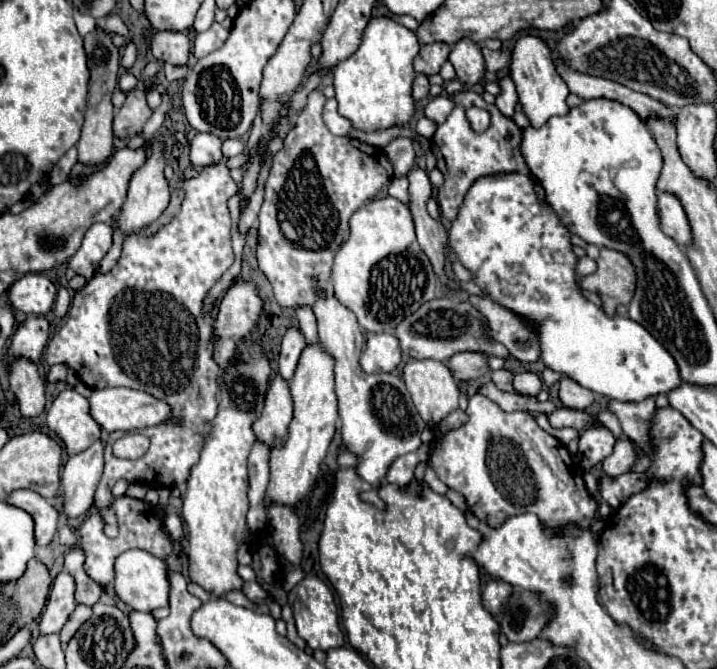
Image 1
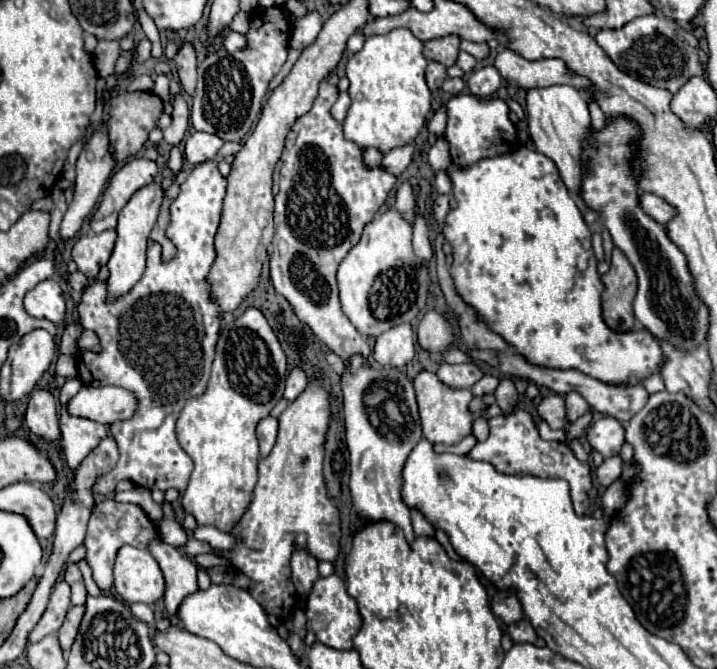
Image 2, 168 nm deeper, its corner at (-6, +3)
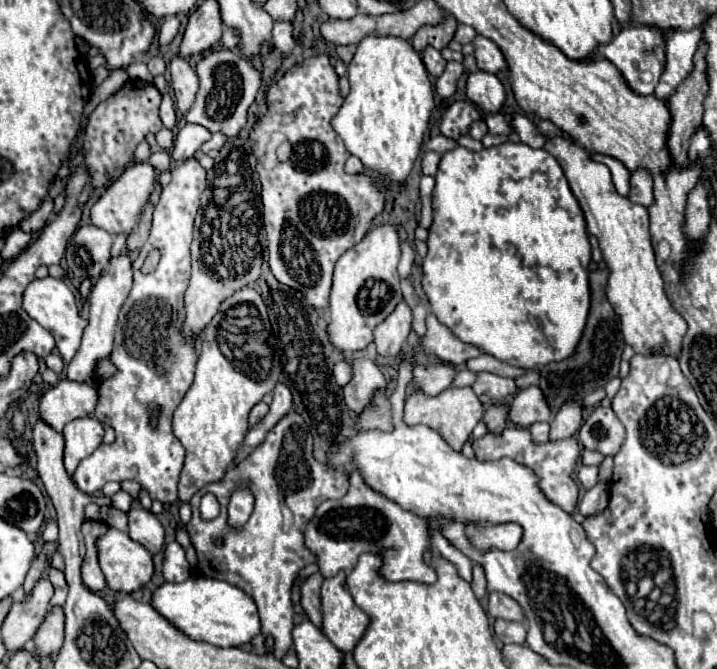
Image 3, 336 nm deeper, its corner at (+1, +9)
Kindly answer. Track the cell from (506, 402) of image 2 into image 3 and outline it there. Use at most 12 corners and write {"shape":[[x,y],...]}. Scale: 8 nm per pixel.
{"shape":[[496,402],[484,414],[488,430],[500,432],[508,422],[508,404]]}

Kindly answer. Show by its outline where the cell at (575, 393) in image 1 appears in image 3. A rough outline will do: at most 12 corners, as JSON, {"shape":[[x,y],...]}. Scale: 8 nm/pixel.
{"shape":[[564,400],[550,422],[550,440],[574,436],[582,424],[578,400]]}

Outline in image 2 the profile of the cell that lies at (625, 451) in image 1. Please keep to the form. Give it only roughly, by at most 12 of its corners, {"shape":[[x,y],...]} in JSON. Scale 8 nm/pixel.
{"shape":[[619,456],[607,458],[597,468],[597,482],[609,486],[621,476]]}

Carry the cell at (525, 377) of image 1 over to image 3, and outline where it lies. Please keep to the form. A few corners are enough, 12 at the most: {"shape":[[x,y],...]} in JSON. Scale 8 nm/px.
{"shape":[[480,372],[472,390],[492,400],[518,392],[512,378]]}

